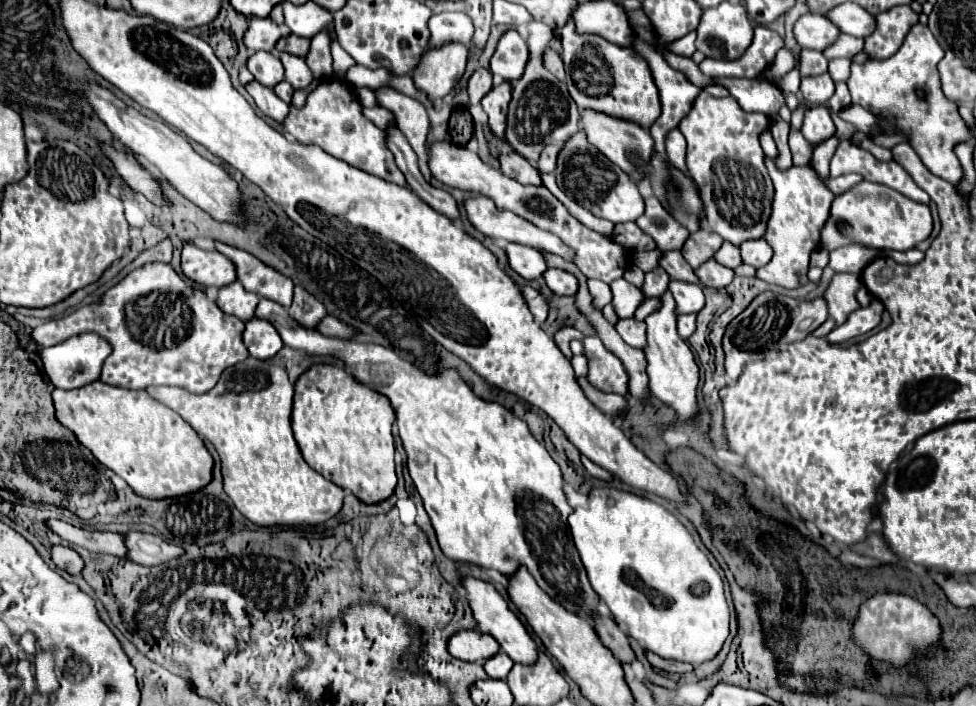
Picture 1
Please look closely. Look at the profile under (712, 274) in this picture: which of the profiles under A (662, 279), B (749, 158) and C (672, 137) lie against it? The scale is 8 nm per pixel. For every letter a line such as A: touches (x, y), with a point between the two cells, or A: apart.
A: apart
B: apart
C: apart

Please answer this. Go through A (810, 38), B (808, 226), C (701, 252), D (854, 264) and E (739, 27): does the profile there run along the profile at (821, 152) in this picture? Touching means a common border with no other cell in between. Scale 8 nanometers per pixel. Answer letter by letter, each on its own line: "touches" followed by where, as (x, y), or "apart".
A: apart
B: touches (816, 172)
C: apart
D: apart
E: apart

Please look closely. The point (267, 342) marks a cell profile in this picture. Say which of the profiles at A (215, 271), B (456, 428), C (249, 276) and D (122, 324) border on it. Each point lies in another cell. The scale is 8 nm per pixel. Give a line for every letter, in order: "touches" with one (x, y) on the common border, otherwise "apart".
A: apart
B: touches (275, 327)
C: apart
D: touches (242, 336)

